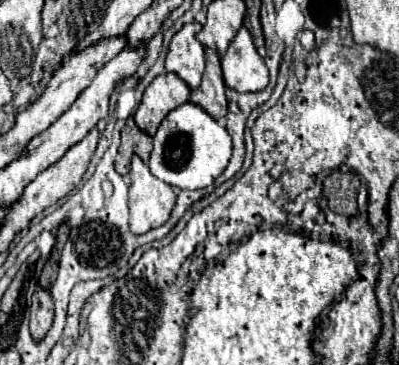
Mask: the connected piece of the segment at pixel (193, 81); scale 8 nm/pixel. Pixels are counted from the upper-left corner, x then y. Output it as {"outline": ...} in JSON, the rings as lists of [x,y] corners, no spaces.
{"outline":[[[186,24],[170,42],[170,52],[166,56],[166,72],[180,76],[190,90],[200,86],[204,72],[204,48],[196,40],[196,34],[202,30],[200,24]]]}

